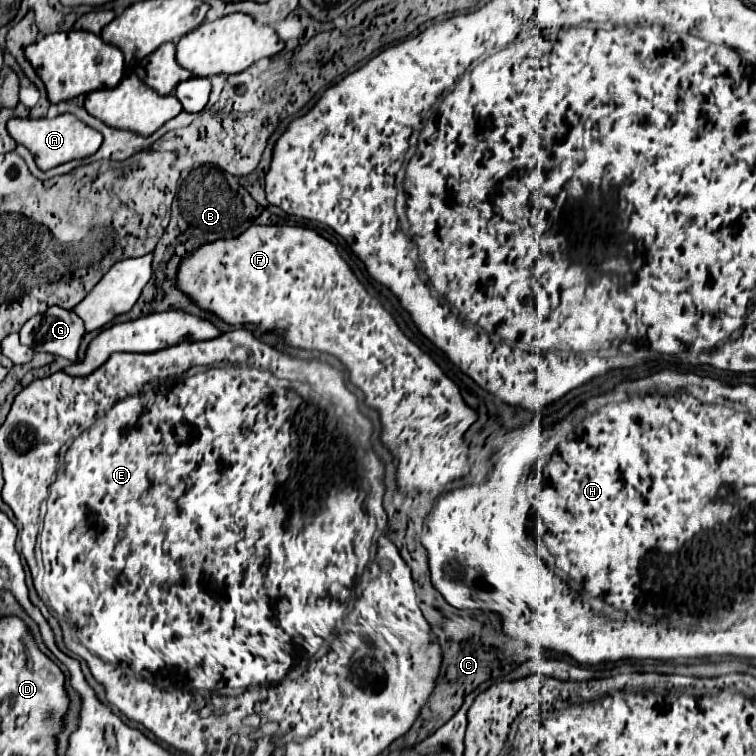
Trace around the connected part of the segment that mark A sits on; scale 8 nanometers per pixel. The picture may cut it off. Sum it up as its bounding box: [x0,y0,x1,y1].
[8,114,102,170]

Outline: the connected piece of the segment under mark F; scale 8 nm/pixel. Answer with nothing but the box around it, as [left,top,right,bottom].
[180,226,476,490]

